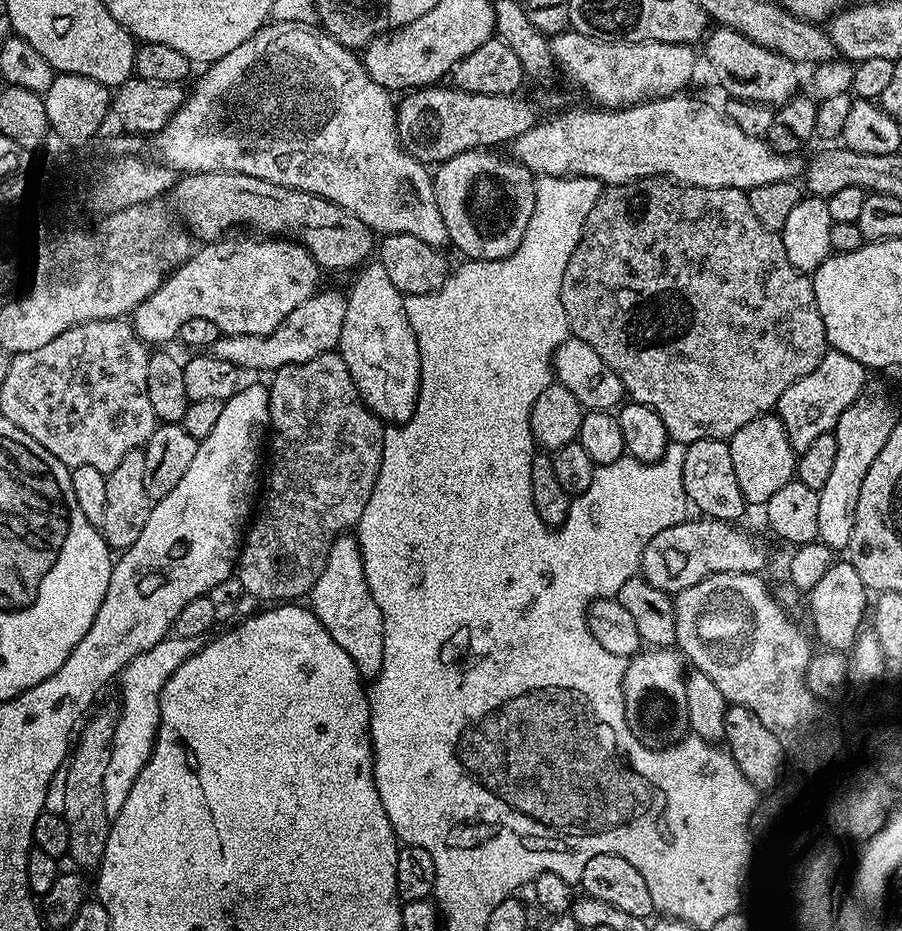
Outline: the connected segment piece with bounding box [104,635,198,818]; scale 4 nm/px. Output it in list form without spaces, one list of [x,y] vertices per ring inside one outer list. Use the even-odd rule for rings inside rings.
[[[173,635],[150,646],[150,650],[138,654],[138,658],[131,660],[120,673],[118,685],[120,684],[120,696],[124,699],[124,704],[119,705],[120,717],[114,730],[114,742],[104,783],[108,817],[116,816],[118,810],[122,810],[122,802],[126,802],[130,786],[134,786],[134,778],[138,778],[142,766],[146,766],[150,758],[160,721],[160,695],[170,674],[174,674],[174,670],[178,670],[178,666],[182,666],[182,662],[186,662],[186,658],[190,658],[197,648],[197,641],[183,640],[182,637]]]

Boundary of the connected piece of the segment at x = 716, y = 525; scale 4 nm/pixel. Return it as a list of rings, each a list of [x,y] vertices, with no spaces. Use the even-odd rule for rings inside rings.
[[[689,518],[683,520],[681,524],[670,526],[662,530],[662,534],[654,534],[648,539],[647,546],[642,550],[640,558],[639,575],[643,576],[650,586],[658,586],[658,590],[669,594],[681,592],[686,586],[694,586],[694,582],[700,582],[710,574],[718,572],[755,572],[763,573],[764,563],[768,556],[764,553],[764,548],[748,532],[736,528],[735,523],[727,520],[714,520],[711,518]]]

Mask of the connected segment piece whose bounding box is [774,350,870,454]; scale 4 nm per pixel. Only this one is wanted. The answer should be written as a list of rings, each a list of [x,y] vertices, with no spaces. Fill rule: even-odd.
[[[829,350],[825,352],[822,362],[810,370],[810,374],[798,378],[786,390],[782,390],[782,398],[778,398],[774,412],[780,417],[795,452],[804,452],[814,438],[835,429],[840,415],[865,391],[867,384],[864,383],[868,376],[869,369],[863,364],[854,362],[854,358],[846,358],[846,354]]]

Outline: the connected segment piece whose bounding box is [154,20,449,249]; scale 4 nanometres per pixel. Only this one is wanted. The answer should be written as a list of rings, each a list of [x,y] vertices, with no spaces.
[[[277,20],[263,24],[255,34],[246,38],[242,46],[230,50],[226,58],[218,58],[213,64],[203,69],[200,81],[193,86],[184,97],[184,105],[177,110],[175,116],[166,122],[161,132],[155,133],[156,148],[160,151],[159,159],[175,169],[179,174],[194,172],[237,172],[250,174],[250,178],[262,178],[266,182],[278,182],[278,186],[290,186],[294,190],[309,192],[315,196],[326,198],[354,214],[354,218],[362,218],[373,233],[389,236],[390,234],[414,234],[414,238],[422,238],[430,246],[443,249],[449,243],[446,222],[442,222],[442,210],[438,210],[438,198],[433,173],[429,165],[422,160],[415,160],[411,152],[402,143],[400,133],[396,130],[396,110],[393,93],[387,88],[378,86],[374,78],[364,69],[363,59],[353,49],[342,46],[334,37],[328,35],[323,27],[302,22],[282,22]]]

